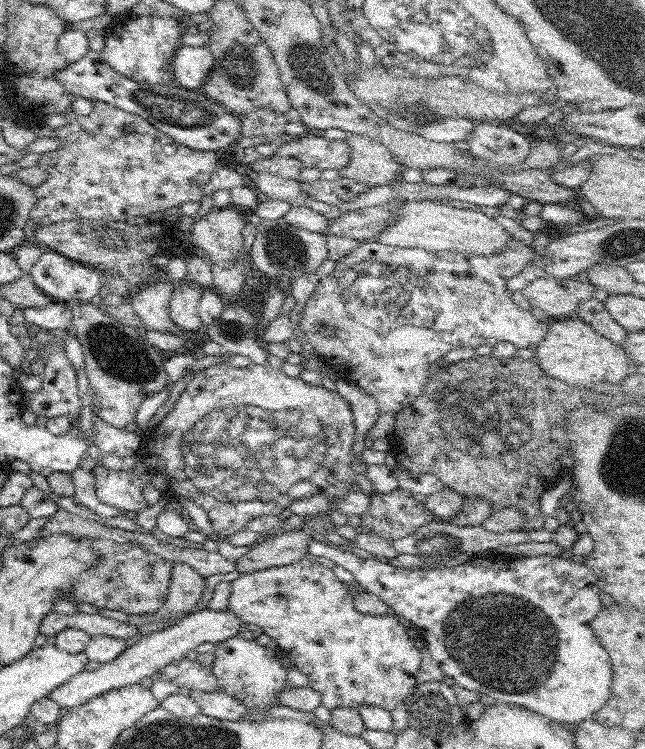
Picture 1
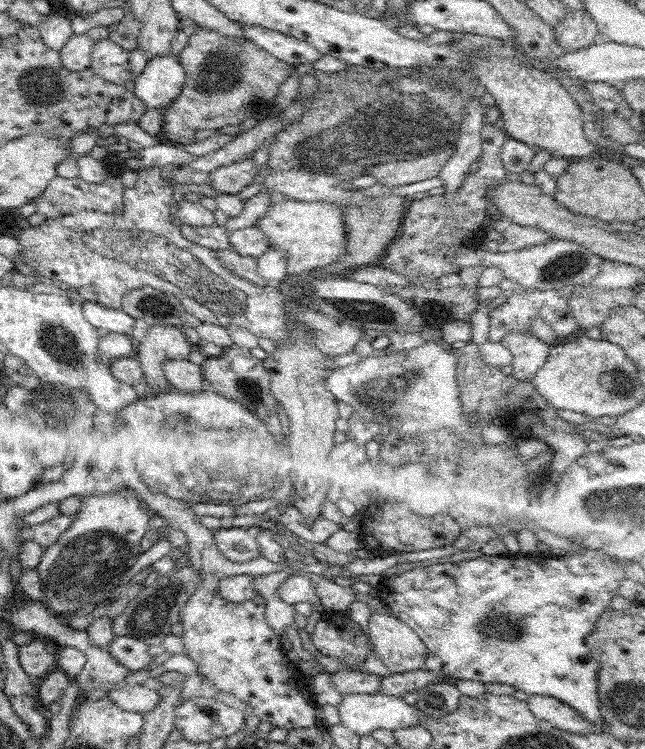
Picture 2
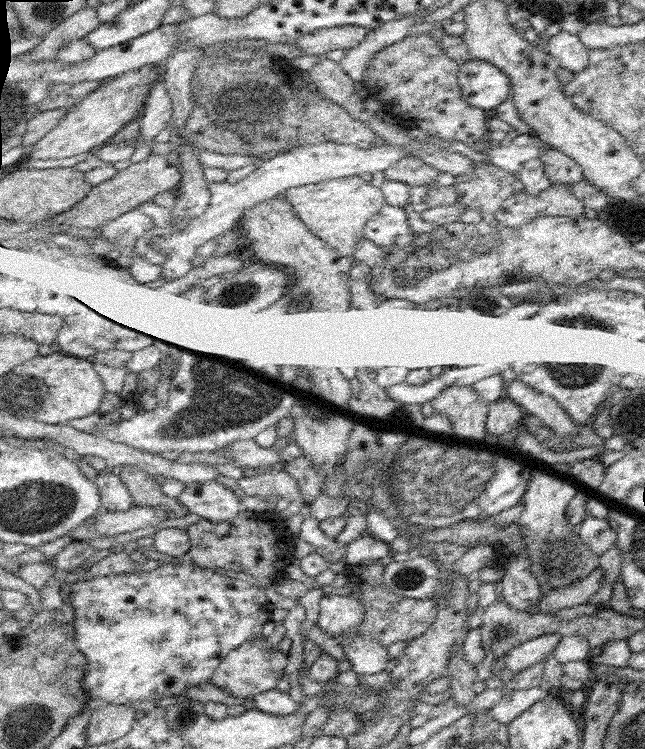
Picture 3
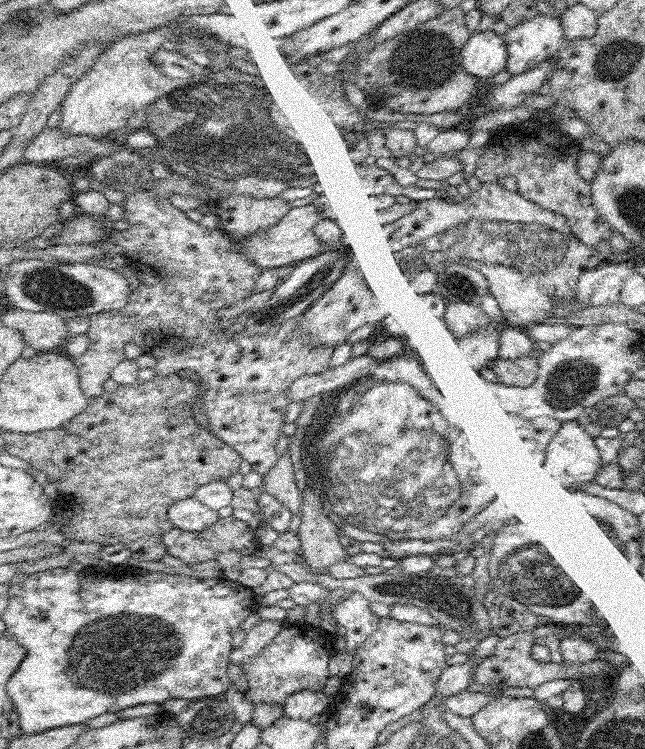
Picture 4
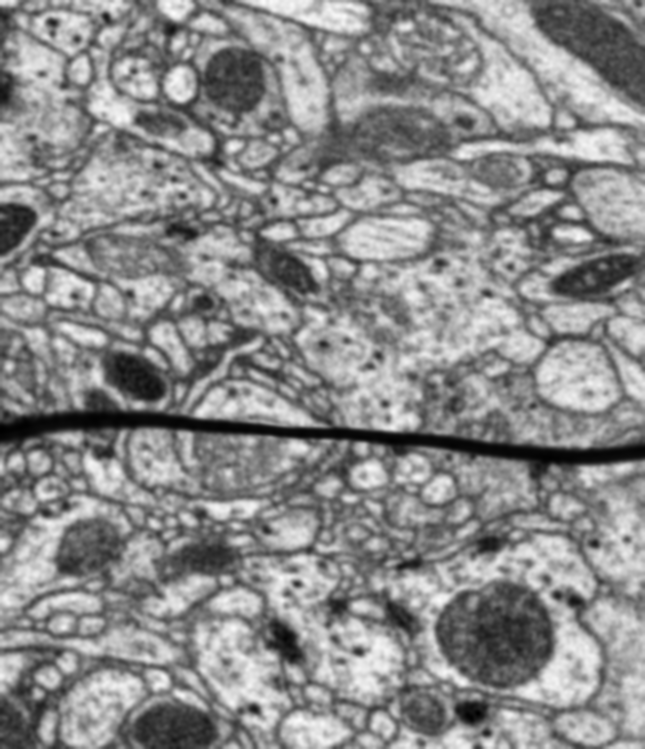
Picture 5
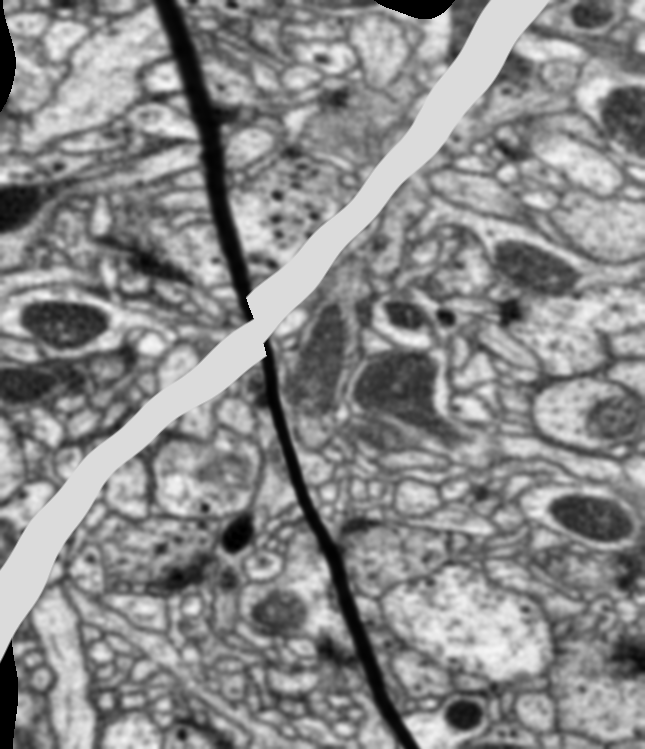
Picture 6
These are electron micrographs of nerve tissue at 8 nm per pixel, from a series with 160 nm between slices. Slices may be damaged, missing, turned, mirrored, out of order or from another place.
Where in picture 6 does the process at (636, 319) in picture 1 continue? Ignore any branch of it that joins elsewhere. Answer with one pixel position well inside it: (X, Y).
(642, 377)

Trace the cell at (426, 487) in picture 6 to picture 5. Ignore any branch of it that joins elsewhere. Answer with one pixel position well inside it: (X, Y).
(440, 490)

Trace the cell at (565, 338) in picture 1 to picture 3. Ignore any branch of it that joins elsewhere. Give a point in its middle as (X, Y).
(55, 389)

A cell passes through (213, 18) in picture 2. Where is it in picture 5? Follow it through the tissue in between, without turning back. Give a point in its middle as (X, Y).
(175, 8)

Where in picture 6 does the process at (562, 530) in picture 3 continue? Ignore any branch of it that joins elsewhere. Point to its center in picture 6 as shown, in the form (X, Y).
(127, 492)

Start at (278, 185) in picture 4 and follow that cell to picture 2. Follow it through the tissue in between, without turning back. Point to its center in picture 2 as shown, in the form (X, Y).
(394, 174)

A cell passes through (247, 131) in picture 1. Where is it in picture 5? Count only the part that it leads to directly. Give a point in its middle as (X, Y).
(258, 153)

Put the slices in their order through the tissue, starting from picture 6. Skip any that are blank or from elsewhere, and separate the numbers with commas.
6, 3, 2, 4, 5, 1

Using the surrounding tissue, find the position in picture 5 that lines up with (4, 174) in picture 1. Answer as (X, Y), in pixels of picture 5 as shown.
(11, 192)

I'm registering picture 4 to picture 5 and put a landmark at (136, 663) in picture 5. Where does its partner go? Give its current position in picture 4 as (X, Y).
(481, 687)

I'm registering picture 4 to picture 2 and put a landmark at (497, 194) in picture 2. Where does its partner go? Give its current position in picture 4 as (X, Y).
(136, 213)

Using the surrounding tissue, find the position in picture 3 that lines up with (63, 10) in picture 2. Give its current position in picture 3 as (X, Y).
(578, 1)

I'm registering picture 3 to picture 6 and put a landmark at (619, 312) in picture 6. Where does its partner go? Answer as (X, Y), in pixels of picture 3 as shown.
(32, 296)

